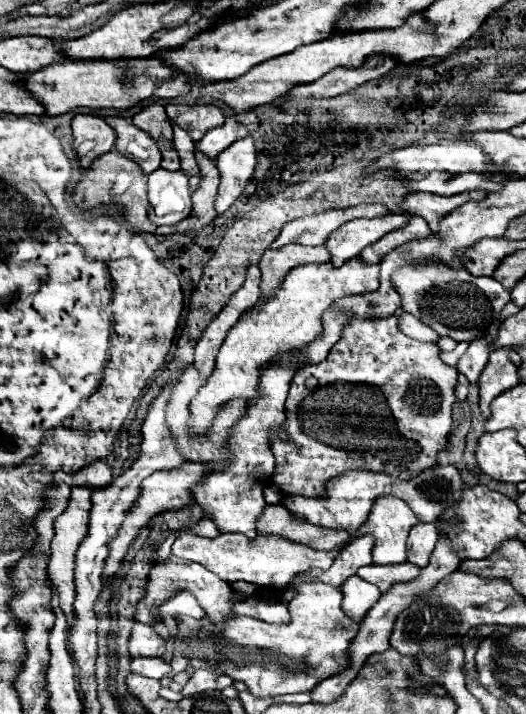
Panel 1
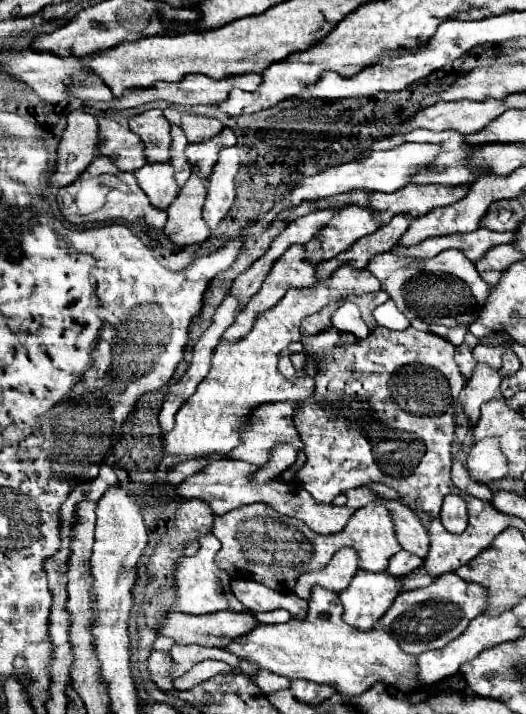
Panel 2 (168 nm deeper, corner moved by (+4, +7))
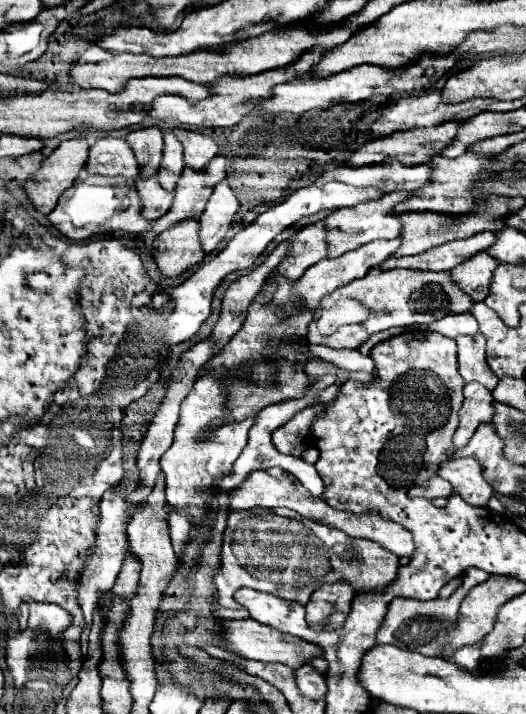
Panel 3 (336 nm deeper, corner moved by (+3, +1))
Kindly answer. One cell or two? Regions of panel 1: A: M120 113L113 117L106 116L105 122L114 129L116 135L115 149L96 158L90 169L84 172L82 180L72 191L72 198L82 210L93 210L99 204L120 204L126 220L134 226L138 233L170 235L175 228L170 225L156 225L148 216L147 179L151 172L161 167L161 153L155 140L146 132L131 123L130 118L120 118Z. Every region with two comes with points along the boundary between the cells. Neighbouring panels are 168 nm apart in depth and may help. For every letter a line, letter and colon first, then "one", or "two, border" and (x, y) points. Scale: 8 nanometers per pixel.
A: two, border (115, 148), (117, 151), (128, 156), (147, 175)

